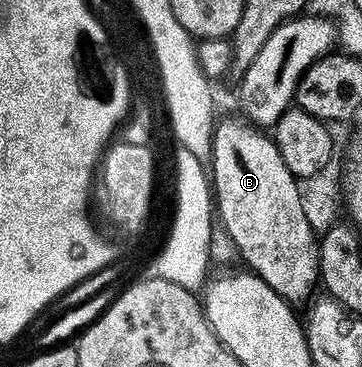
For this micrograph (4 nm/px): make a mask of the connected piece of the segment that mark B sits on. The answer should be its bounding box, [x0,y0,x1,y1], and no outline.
[211,117,321,304]

